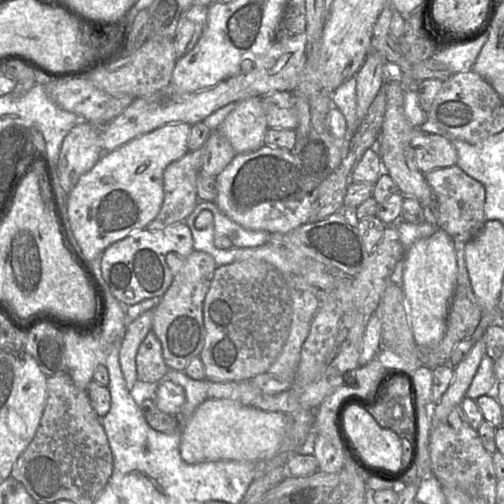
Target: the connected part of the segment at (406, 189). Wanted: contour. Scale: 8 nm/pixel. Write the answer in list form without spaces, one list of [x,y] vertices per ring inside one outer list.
[[[386,81],[385,93],[386,110],[383,117],[384,122],[375,146],[381,158],[384,173],[387,173],[393,179],[400,193],[405,197],[411,197],[417,200],[425,208],[424,211],[426,212],[426,218],[429,224],[434,225],[435,223],[439,229],[446,232],[454,241],[465,243],[471,240],[487,221],[484,213],[486,197],[484,186],[468,176],[457,164],[435,169],[426,174],[420,172],[408,156],[408,151],[406,151],[406,136],[412,132],[413,127],[403,113],[403,86],[399,81]]]

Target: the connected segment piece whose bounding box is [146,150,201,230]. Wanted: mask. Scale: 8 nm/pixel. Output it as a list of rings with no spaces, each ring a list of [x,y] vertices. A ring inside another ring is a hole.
[[[188,151],[181,159],[171,163],[164,171],[164,200],[148,230],[162,230],[184,220],[199,202],[197,177],[201,167],[201,151]]]

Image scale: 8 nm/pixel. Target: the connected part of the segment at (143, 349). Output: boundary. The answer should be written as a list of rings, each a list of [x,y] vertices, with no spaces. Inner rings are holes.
[[[149,332],[136,354],[137,379],[140,383],[157,384],[171,369],[164,361],[160,341]]]

